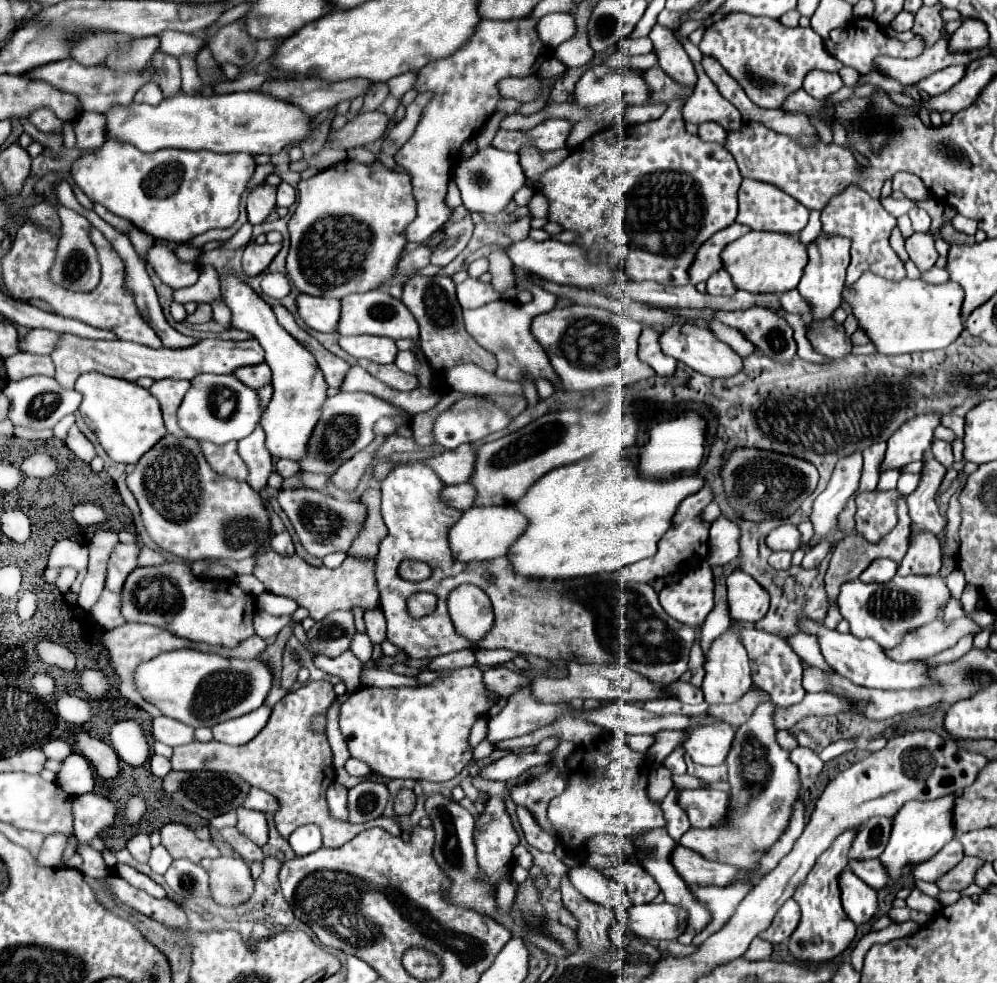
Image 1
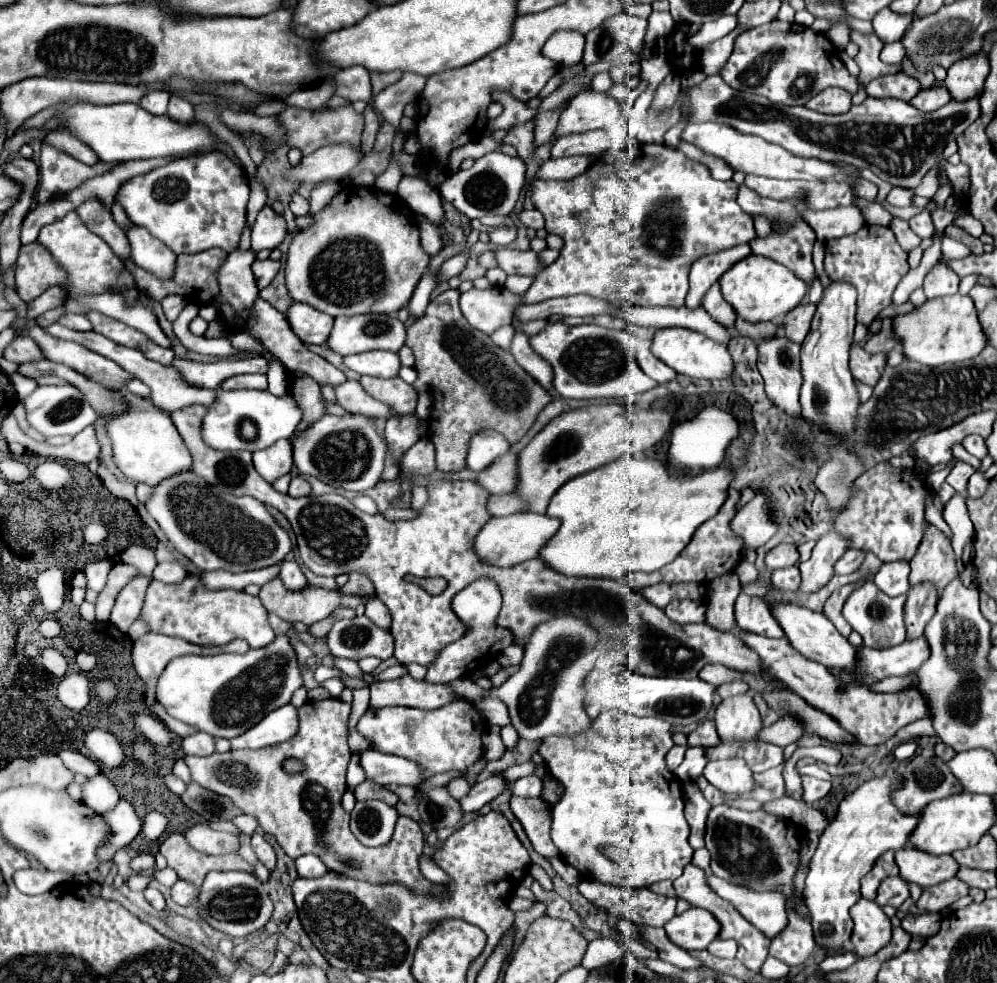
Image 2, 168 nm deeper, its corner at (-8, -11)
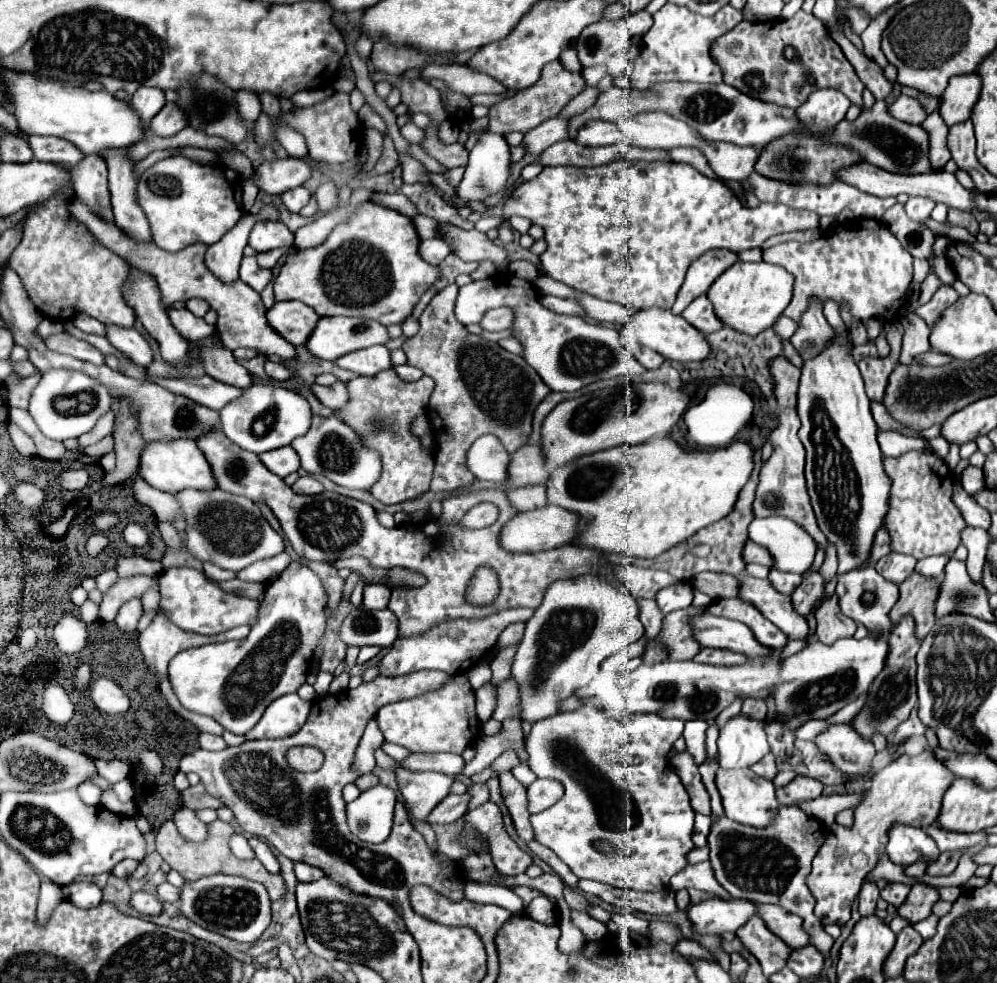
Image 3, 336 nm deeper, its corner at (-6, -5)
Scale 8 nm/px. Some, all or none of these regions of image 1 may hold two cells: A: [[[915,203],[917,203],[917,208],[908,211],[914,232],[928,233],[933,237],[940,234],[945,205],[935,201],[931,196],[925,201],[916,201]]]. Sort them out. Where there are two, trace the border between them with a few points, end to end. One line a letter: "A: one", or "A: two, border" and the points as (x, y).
A: two, border (917, 208), (921, 207), (931, 220), (928, 233)

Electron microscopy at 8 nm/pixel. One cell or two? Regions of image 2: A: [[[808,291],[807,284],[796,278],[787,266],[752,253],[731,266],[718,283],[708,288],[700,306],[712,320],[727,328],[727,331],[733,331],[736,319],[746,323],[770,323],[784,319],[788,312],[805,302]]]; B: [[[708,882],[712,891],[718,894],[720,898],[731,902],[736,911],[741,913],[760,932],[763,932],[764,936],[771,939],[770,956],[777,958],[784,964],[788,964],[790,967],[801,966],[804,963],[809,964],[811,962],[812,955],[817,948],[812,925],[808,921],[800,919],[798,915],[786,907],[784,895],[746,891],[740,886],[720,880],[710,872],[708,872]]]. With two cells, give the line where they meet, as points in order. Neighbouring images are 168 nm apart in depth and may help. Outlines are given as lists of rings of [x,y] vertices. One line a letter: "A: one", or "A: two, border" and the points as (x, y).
A: two, border (718, 283), (720, 294), (732, 307), (738, 318)
B: two, border (787, 908), (785, 911), (788, 921), (785, 929), (771, 939)

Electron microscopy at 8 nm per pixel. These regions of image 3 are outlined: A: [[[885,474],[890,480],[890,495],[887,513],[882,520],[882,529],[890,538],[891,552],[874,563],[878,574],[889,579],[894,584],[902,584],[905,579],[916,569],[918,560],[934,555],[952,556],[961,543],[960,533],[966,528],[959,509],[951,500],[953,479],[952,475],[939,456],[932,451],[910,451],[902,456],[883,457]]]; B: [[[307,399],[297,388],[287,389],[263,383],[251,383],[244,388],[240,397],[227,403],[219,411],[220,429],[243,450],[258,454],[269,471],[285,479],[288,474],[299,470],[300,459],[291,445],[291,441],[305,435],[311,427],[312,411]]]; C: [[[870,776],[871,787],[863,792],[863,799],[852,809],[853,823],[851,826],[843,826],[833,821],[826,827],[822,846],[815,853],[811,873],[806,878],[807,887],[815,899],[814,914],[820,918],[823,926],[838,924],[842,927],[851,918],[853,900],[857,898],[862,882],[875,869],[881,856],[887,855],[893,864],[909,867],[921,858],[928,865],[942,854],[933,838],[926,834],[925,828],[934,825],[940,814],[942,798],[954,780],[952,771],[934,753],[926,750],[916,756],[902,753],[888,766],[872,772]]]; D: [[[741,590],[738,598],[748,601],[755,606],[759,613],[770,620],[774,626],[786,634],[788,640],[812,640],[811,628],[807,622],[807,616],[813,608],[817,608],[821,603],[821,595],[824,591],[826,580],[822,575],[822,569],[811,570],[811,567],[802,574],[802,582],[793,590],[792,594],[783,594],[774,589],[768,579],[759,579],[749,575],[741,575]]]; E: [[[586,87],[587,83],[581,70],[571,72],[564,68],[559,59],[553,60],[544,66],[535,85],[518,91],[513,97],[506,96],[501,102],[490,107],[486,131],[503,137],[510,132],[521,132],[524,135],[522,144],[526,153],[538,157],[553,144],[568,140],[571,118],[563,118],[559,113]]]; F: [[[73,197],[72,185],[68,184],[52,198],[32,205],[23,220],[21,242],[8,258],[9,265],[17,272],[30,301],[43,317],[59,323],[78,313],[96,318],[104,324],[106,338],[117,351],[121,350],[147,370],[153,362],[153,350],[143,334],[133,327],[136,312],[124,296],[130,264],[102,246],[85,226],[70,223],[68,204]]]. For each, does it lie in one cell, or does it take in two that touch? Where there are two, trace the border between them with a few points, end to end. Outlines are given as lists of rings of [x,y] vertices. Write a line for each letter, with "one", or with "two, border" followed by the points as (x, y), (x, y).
A: two, border (891, 552), (907, 553), (917, 560)
B: two, border (289, 445), (281, 445), (275, 449), (262, 451), (258, 455)
C: two, border (924, 828), (897, 822), (887, 832), (885, 841), (886, 854)
D: two, border (790, 595), (793, 607), (806, 617)
E: two, border (558, 115), (545, 119), (523, 134)
F: two, border (104, 324), (113, 323), (132, 327)

